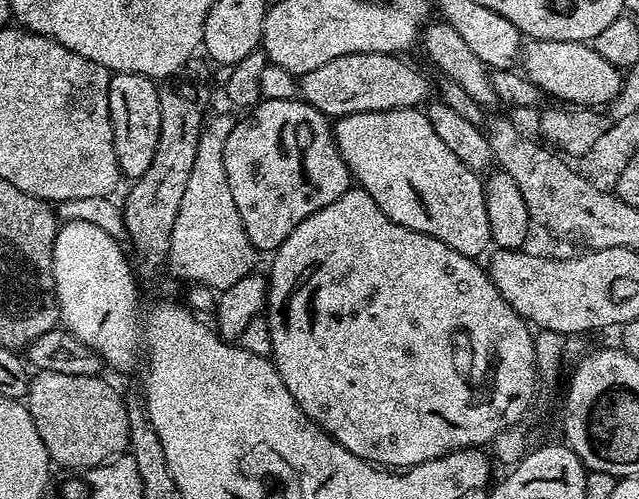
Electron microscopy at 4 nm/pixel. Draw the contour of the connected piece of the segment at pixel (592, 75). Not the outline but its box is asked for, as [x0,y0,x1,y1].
[523,40,623,108]

